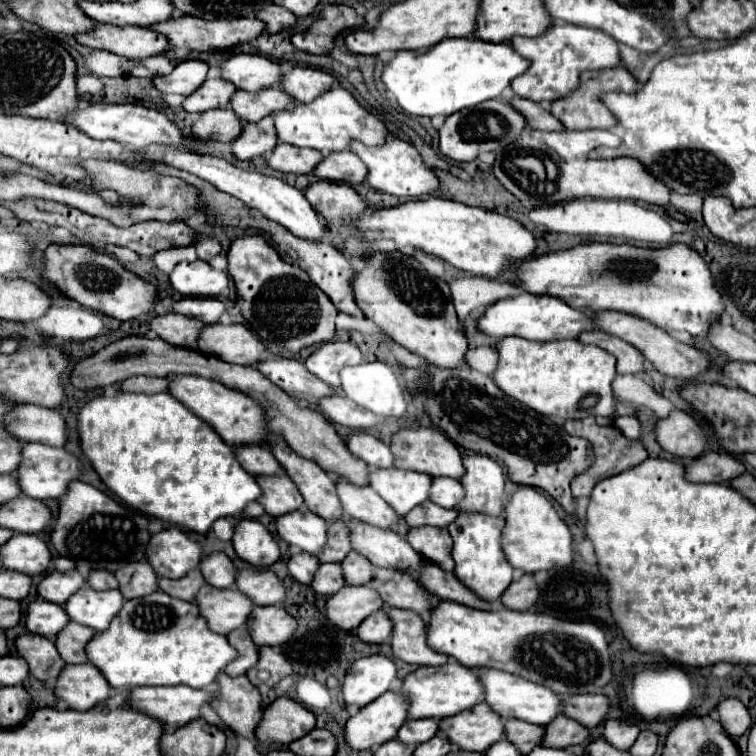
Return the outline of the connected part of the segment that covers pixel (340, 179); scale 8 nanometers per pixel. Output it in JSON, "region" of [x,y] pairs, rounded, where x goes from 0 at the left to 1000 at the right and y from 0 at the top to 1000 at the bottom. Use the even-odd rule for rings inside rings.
{"region":[[[447,200],[447,202],[434,202],[429,213],[418,221],[415,226],[423,237],[444,239],[444,242],[481,242],[484,239],[484,218],[476,213],[474,205],[466,200]]]}

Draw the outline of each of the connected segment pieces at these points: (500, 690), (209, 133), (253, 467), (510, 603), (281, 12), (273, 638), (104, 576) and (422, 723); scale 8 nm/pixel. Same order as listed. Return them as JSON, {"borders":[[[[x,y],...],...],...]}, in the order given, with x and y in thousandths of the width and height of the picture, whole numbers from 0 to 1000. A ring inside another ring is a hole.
{"borders":[[[[627,882],[627,888],[632,890],[635,903],[640,906],[640,917],[643,917],[640,927],[646,930],[646,935],[653,943],[659,943],[667,951],[683,948],[683,951],[690,951],[698,956],[722,959],[722,956],[728,956],[728,951],[733,951],[735,946],[743,943],[738,919],[733,919],[733,914],[728,914],[725,909],[717,909],[712,903],[701,903],[698,898],[690,898],[685,893],[675,893],[669,888],[659,888],[651,882]]],[[[280,144],[270,147],[265,157],[257,160],[254,171],[270,187],[283,184],[294,189],[307,189],[320,176],[320,160],[307,144]]],[[[317,589],[317,591],[307,591],[307,594],[310,594],[315,612],[320,612],[320,618],[325,618],[325,623],[331,623],[331,628],[365,628],[373,623],[370,612],[362,607],[362,602],[357,597],[352,597],[352,591]]],[[[690,761],[688,769],[675,771],[675,776],[664,784],[661,798],[669,806],[696,808],[709,798],[709,792],[712,792],[712,776],[709,776],[706,766],[701,761]]],[[[362,7],[362,9],[352,9],[341,17],[341,25],[347,25],[352,30],[352,41],[354,44],[370,44],[376,38],[384,38],[384,36],[392,36],[392,20],[378,15],[376,9],[370,7]]],[[[339,800],[331,816],[331,840],[341,853],[373,853],[392,832],[392,819],[373,800]]],[[[119,755],[116,766],[114,766],[116,776],[122,779],[153,779],[156,776],[156,769],[151,766],[151,761],[146,755]]],[[[550,951],[550,954],[537,954],[529,964],[524,978],[534,985],[556,985],[566,978],[571,978],[579,967],[579,954],[577,951]]]]}

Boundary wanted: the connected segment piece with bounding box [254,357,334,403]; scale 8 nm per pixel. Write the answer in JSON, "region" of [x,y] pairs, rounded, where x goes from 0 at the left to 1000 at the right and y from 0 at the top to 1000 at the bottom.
{"region":[[[347,475],[344,480],[336,480],[336,488],[341,488],[349,499],[354,499],[365,512],[370,512],[384,525],[418,533],[421,528],[439,522],[439,512],[431,512],[423,501],[415,501],[410,491],[405,491],[402,480],[392,475]]]}

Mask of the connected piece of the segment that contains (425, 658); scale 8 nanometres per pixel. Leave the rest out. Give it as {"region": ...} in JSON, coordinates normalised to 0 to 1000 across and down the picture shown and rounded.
{"region":[[[508,800],[505,808],[521,824],[519,829],[519,864],[524,872],[548,880],[585,880],[590,869],[563,853],[563,824],[553,811]]]}

